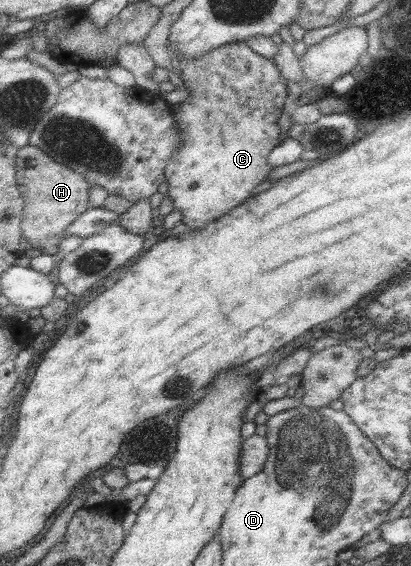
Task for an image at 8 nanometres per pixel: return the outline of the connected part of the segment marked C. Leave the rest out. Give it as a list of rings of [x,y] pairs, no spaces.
[[[233,41],[217,49],[204,52],[199,56],[181,57],[180,77],[184,82],[188,96],[184,102],[169,104],[177,122],[177,132],[182,147],[173,152],[165,167],[166,181],[169,182],[165,195],[172,198],[174,208],[181,210],[183,218],[190,230],[209,224],[235,209],[238,204],[251,198],[253,188],[271,172],[267,160],[269,154],[280,142],[281,131],[277,120],[283,112],[283,104],[288,98],[286,78],[281,74],[272,59],[265,58],[256,52],[246,41]]]

